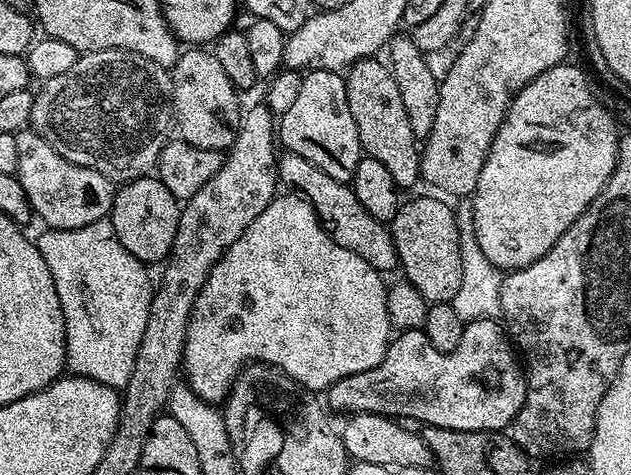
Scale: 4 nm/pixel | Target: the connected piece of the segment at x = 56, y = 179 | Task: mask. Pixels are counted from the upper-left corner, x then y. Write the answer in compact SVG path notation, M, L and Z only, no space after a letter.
M23 130L16 135L16 150L20 157L17 170L20 186L24 186L24 194L28 194L31 213L43 220L46 228L60 230L76 230L80 226L88 226L88 222L105 220L109 217L110 208L114 204L115 189L112 181L104 178L96 170L88 166L76 166L76 162L68 162L40 134L33 130Z

